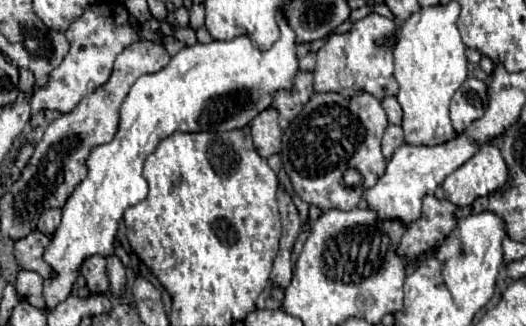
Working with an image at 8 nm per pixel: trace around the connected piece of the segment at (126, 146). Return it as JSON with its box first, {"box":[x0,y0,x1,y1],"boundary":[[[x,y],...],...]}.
{"box":[43,17,299,309],"boundary":[[[279,17],[281,37],[269,51],[253,49],[251,41],[247,37],[237,37],[231,41],[211,41],[209,45],[197,43],[193,47],[183,47],[167,67],[163,67],[157,73],[141,75],[135,85],[131,87],[127,99],[121,105],[121,121],[119,131],[115,139],[107,145],[101,145],[97,149],[91,149],[87,165],[87,177],[79,183],[79,187],[73,191],[73,195],[67,199],[63,207],[61,225],[51,237],[51,245],[45,249],[45,263],[53,269],[53,277],[43,283],[43,297],[47,303],[47,309],[55,309],[61,301],[71,297],[75,281],[81,277],[81,265],[91,255],[103,255],[109,257],[114,254],[115,233],[119,227],[119,221],[123,219],[125,209],[141,203],[147,197],[147,181],[141,175],[143,163],[157,145],[173,135],[175,131],[231,131],[245,127],[255,115],[259,115],[263,109],[269,107],[271,97],[279,89],[289,89],[293,83],[293,77],[297,73],[299,59],[295,57],[295,33],[287,25],[283,17]]]}

